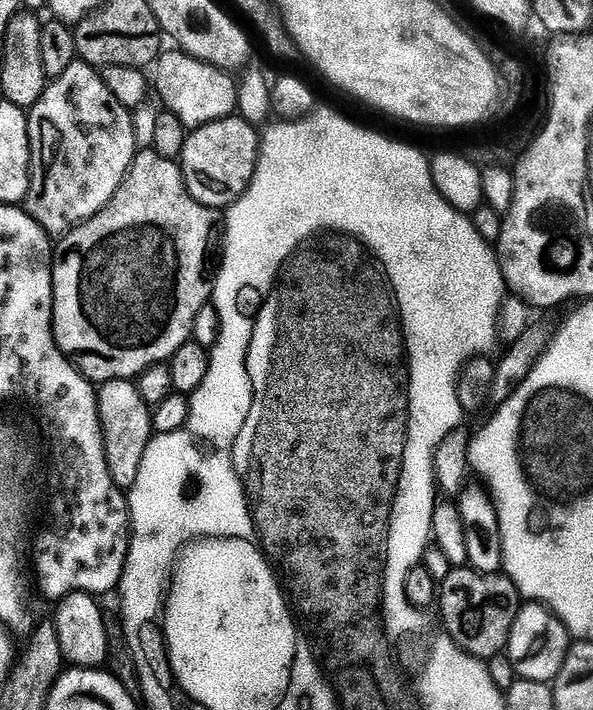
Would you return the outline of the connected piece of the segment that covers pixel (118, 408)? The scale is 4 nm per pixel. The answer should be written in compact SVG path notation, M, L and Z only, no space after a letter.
M109 380L99 385L96 405L100 411L108 469L121 490L130 490L136 484L148 443L154 438L154 416L150 405L140 396L139 387L126 380Z

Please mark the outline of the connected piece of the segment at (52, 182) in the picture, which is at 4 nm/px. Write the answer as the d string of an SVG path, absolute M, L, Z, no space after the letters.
M79 58L45 87L42 98L28 112L32 181L28 187L26 210L53 237L60 238L71 232L112 200L138 151L132 117L130 109L110 94L110 86L106 86L103 75Z

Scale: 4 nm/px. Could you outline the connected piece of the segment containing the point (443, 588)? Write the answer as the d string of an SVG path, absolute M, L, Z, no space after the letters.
M456 566L438 584L439 619L450 634L452 643L462 652L469 652L477 660L492 662L508 646L514 618L522 607L520 591L506 574L480 572L471 566Z

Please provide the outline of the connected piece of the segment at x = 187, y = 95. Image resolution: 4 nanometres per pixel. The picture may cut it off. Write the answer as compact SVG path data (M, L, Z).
M161 51L160 59L154 65L154 92L164 99L163 107L174 113L186 129L195 130L201 124L222 120L237 111L238 84L229 73L220 71L204 60L187 56L185 52L171 51Z

